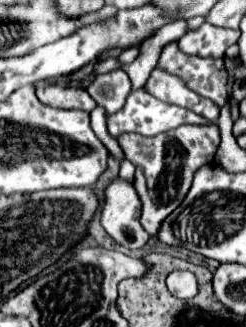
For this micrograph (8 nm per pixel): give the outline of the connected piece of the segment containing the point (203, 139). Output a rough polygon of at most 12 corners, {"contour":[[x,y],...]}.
{"contour":[[219,128],[119,136],[155,236],[211,164]]}

